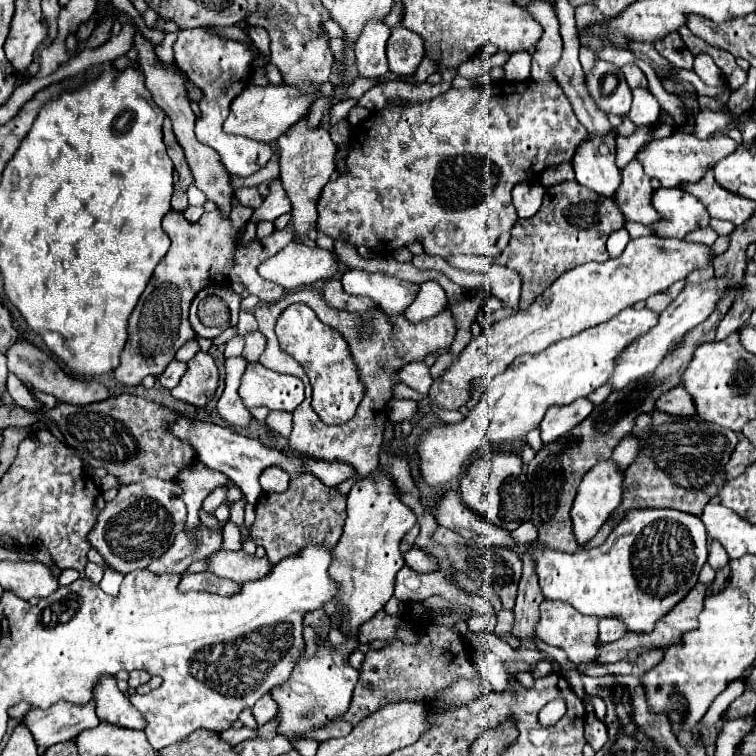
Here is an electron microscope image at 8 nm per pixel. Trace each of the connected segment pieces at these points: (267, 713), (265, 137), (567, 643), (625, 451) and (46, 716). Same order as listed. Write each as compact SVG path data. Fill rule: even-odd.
M266 693L266 695L262 695L258 701L256 701L256 705L252 707L252 711L254 711L254 717L256 717L256 721L258 721L258 725L264 725L266 721L270 721L274 715L276 715L276 709L278 705L276 705L276 701L272 699L272 695L270 693Z
M250 83L230 105L230 115L224 121L224 131L232 133L232 135L244 135L256 141L276 141L282 133L286 133L290 129L292 123L296 123L298 119L302 119L308 109L310 109L312 97L306 97L304 93L300 93L294 87L286 87L286 85L254 85Z
M544 601L540 605L540 621L536 623L536 635L546 644L558 647L568 655L568 661L582 663L596 659L596 639L598 639L598 621L572 609L568 603Z
M628 435L628 437L624 437L624 441L620 441L620 445L614 449L612 459L614 459L616 463L620 463L622 469L624 469L624 467L628 467L628 465L638 457L638 453L640 453L640 439L638 439L636 435Z
M90 701L84 707L56 703L42 713L28 713L20 723L32 733L36 745L46 749L54 743L76 737L76 733L84 729L96 727L100 719L94 713L94 701Z

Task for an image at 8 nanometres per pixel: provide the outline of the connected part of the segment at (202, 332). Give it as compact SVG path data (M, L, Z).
M208 285L190 305L190 325L198 337L214 339L238 323L240 295L224 285Z

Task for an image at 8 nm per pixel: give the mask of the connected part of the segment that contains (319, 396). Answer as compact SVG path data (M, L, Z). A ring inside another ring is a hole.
M294 303L284 309L276 323L276 335L280 347L290 353L310 377L310 385L314 389L314 411L320 415L320 419L328 425L342 425L352 419L362 399L364 385L358 379L350 345L344 335L338 333L334 327L320 323L316 313L302 303Z

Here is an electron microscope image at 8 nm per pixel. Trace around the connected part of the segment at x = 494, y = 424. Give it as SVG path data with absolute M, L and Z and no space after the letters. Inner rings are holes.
M628 307L610 321L590 327L568 341L558 341L542 353L516 357L504 373L496 375L490 385L484 387L476 407L460 423L430 425L420 435L416 451L424 481L432 489L446 491L448 485L458 479L464 463L474 455L474 451L491 447L506 451L513 441L525 439L532 429L540 425L550 405L570 405L572 401L602 387L614 371L614 357L638 335L652 329L656 321L658 315L654 311L646 307Z

